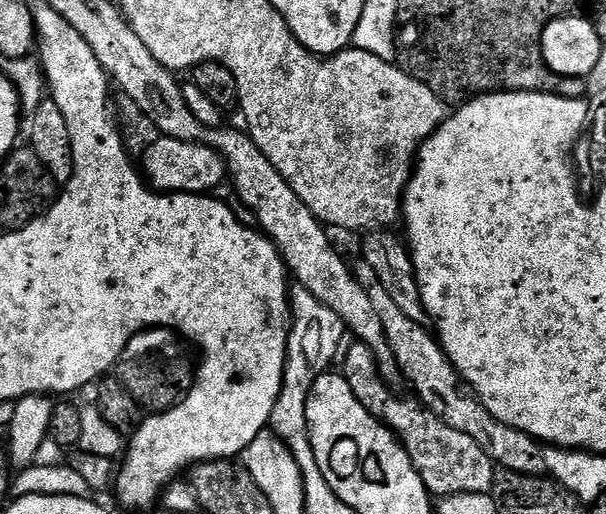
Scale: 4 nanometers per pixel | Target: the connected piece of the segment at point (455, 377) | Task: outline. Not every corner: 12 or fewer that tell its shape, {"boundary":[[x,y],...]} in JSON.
{"boundary":[[355,262],[394,359],[440,421],[498,467],[547,474],[544,447],[496,421],[429,326]]}

